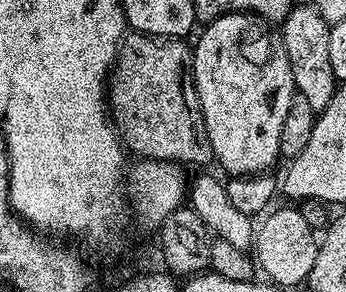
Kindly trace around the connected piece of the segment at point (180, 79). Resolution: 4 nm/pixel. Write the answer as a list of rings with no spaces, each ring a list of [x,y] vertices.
[[[129,32],[125,36],[116,58],[116,64],[112,67],[112,72],[106,86],[106,96],[108,98],[108,107],[110,116],[115,124],[117,133],[120,134],[120,140],[129,150],[132,149],[140,159],[149,161],[171,161],[179,163],[181,166],[189,167],[188,165],[204,165],[207,161],[213,160],[212,148],[210,147],[210,139],[206,135],[206,123],[204,116],[200,110],[200,100],[196,94],[196,84],[192,78],[192,49],[189,46],[184,46],[185,42],[180,39],[169,39],[166,37],[148,37],[145,33]]]

